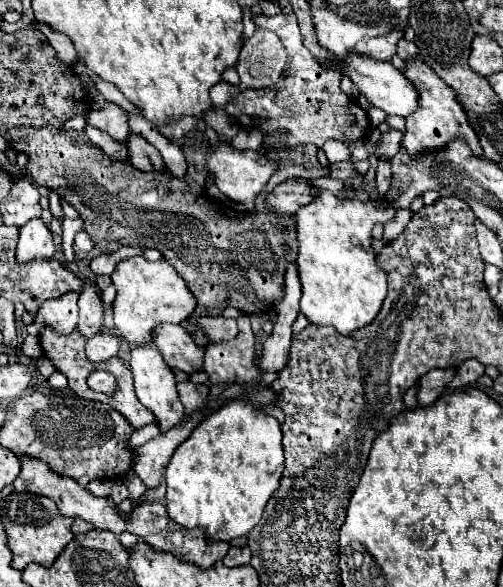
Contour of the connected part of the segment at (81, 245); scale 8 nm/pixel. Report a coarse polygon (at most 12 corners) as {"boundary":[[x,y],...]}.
{"boundary":[[85,231],[75,235],[75,251],[91,253],[91,237]]}

